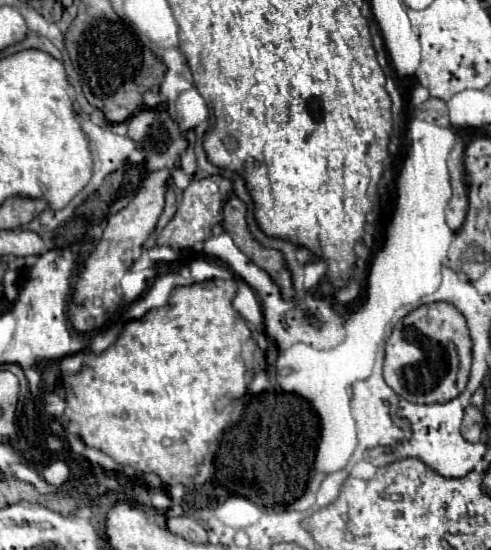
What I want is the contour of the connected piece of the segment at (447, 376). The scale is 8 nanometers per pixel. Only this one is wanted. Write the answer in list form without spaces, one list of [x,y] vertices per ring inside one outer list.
[[[426,304],[410,312],[396,324],[386,342],[384,380],[410,402],[448,402],[458,396],[468,382],[472,362],[472,340],[464,316],[450,304]]]

